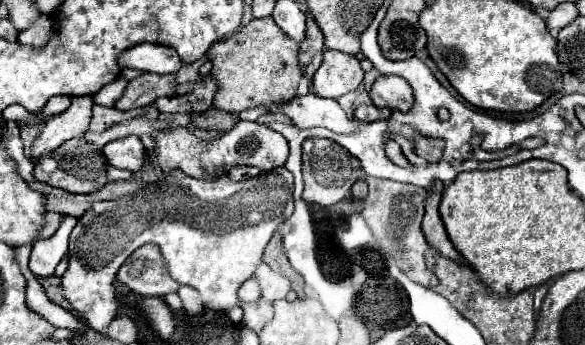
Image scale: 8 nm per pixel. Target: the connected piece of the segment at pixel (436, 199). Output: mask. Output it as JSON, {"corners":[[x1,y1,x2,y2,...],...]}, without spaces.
{"corners":[[433,182,433,190,427,192,427,198,425,198,425,216,423,216,423,222,421,222,421,228,423,228,423,234,425,234,425,240,443,256,443,258,449,258,457,264,463,264,463,258,461,254,455,250,455,246,451,244,447,232,445,232,445,226,441,224,441,218,439,218,439,202,441,202,441,192,443,192,443,184,441,182]]}

